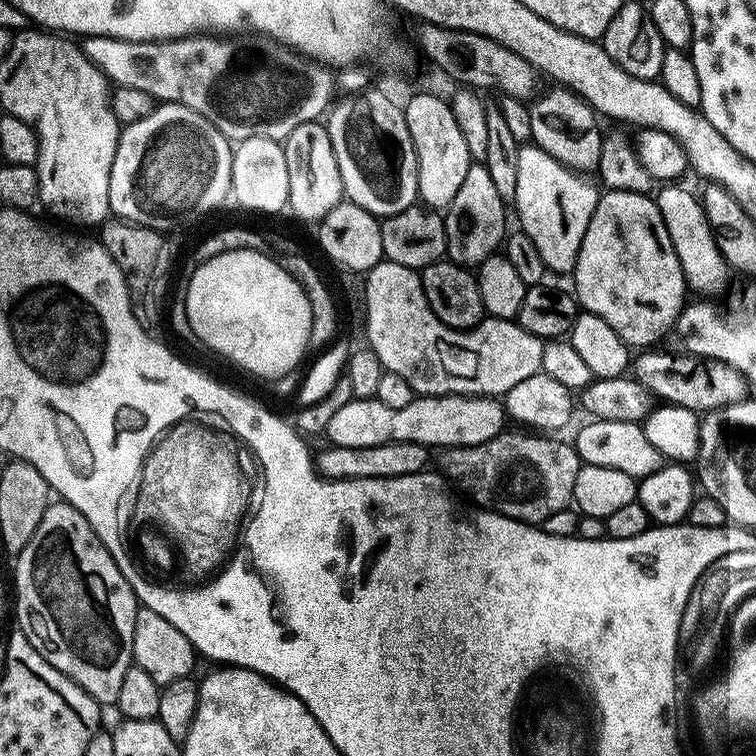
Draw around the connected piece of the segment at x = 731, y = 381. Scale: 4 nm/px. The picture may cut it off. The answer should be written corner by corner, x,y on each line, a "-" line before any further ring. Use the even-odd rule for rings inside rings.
644,350
640,356
631,361
630,372
638,383
646,386
646,390
652,393
657,401
664,404
677,404
686,410
703,414
712,412
716,408
725,408
727,404
737,404
749,395
750,389
740,373
734,369
718,362
717,360
705,360
698,356
689,356
687,351
680,352
656,352
660,350

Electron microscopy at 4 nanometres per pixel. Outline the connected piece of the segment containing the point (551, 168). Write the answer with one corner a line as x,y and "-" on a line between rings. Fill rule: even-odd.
535,146
521,147
518,154
518,178
517,192
514,201
516,216
520,219
519,227
538,246
538,252
542,254
542,260
549,273
571,273
576,266
576,259
582,246
582,238
586,234
586,226
590,226
590,218
596,209
596,203
600,201
601,193
596,192
595,183
587,184
585,177
575,174
571,168
564,167
550,154
546,154

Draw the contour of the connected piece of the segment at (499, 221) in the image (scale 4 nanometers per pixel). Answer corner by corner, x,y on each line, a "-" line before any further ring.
469,163
466,178
462,186
458,186
458,194
454,194
443,213
447,259
456,264
478,266
493,255
506,240
504,210
506,203
499,197
497,187
490,178
490,170
483,163

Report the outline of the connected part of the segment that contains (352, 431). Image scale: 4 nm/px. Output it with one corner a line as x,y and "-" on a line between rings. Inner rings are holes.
417,395
410,402
410,406
402,406
394,410
394,406
386,406
378,399
357,400
353,398
337,410
334,418
330,418
326,429
331,443
338,447
372,447
382,446
384,443
420,443
433,449
447,450
450,448
465,448
486,442
505,431
506,409
499,399
490,396
421,396

